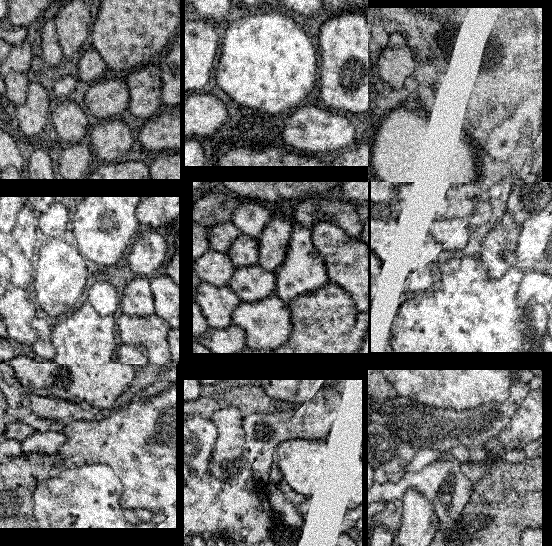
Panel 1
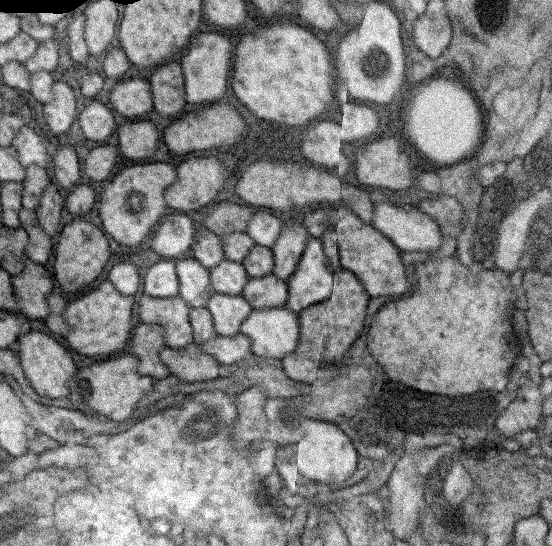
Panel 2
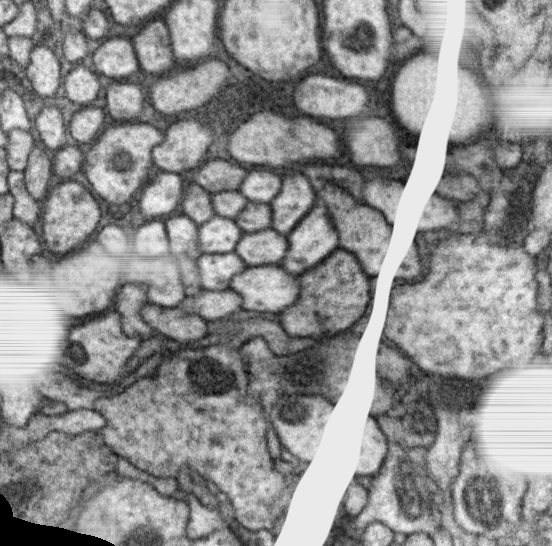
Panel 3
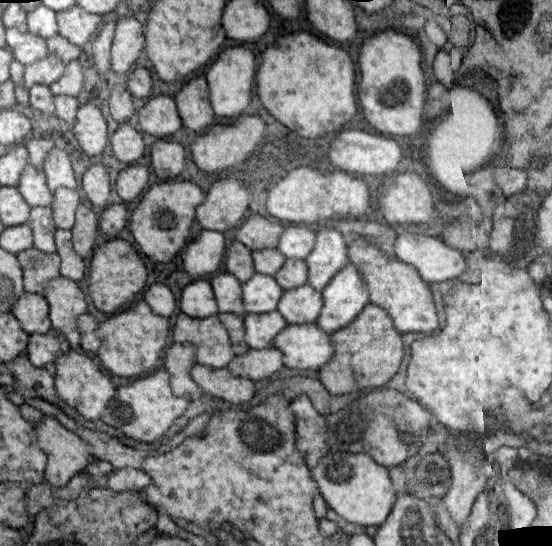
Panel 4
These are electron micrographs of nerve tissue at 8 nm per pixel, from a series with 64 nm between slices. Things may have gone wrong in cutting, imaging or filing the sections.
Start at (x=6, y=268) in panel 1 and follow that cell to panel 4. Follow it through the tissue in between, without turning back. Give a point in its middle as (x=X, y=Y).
(x=38, y=267)

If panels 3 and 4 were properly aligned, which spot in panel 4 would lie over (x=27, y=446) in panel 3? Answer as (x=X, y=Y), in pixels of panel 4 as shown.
(x=67, y=503)

